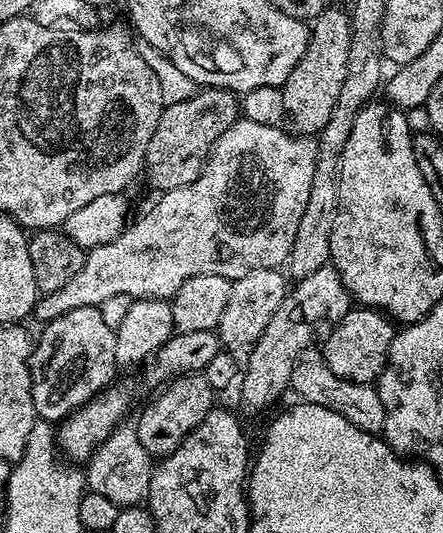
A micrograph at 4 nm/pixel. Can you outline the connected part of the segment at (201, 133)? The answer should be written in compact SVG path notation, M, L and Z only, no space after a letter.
M201 87L200 92L188 96L185 100L176 100L167 105L160 115L158 126L154 130L154 138L150 138L150 146L144 155L143 175L163 194L186 186L200 176L212 147L230 125L236 123L241 115L237 93L227 88Z

